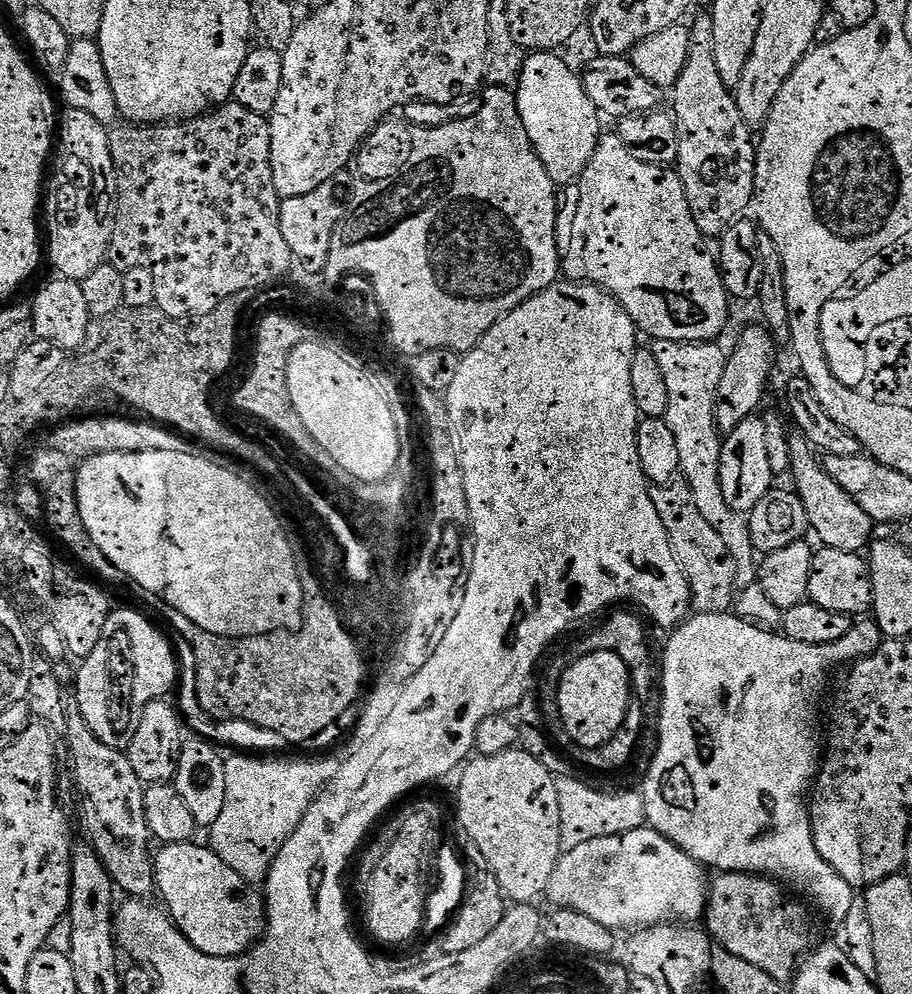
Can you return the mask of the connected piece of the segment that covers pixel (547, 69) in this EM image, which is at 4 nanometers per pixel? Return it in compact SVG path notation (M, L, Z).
M555 51L533 52L525 59L520 71L520 81L514 89L518 114L522 118L522 126L526 126L526 134L532 143L532 149L538 154L542 166L546 166L546 174L558 186L579 181L584 167L594 158L594 150L598 146L602 129L600 129L601 113L597 112L594 102L584 89L584 81L566 61Z

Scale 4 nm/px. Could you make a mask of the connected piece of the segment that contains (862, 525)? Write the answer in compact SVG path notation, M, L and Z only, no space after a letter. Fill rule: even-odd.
M792 434L788 440L788 456L792 459L792 476L796 479L794 491L799 496L802 506L806 506L808 527L814 536L816 532L817 538L821 540L819 543L825 548L863 553L873 539L873 520L862 510L854 497L846 494L846 490L842 490L842 486L838 486L838 482L830 478L821 457L805 436Z

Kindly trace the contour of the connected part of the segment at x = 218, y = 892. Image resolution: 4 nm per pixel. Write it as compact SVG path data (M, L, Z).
M189 842L187 844L166 844L163 845L154 856L155 863L155 891L160 894L163 907L166 909L169 916L172 918L172 923L179 928L180 933L186 937L197 948L203 956L242 956L245 952L251 949L252 945L257 943L264 935L266 927L266 904L262 899L261 893L257 891L253 885L249 884L247 880L242 879L238 874L234 874L234 870L230 870L230 866L226 866L226 862L222 862L222 858L218 858L211 847L204 848L200 842Z

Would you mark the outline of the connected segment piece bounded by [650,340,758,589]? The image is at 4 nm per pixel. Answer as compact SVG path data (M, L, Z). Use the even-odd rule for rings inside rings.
M652 340L650 347L654 358L658 358L658 367L666 377L666 390L670 393L666 419L678 446L680 476L694 494L694 506L698 506L698 514L702 514L702 518L706 518L710 527L720 535L722 542L726 542L726 550L730 550L736 563L736 587L742 589L757 583L758 553L752 545L747 515L730 510L722 494L722 433L716 426L716 391L718 382L722 382L722 370L726 370L728 357L725 349L720 349L718 345L716 342L684 344L681 340Z

